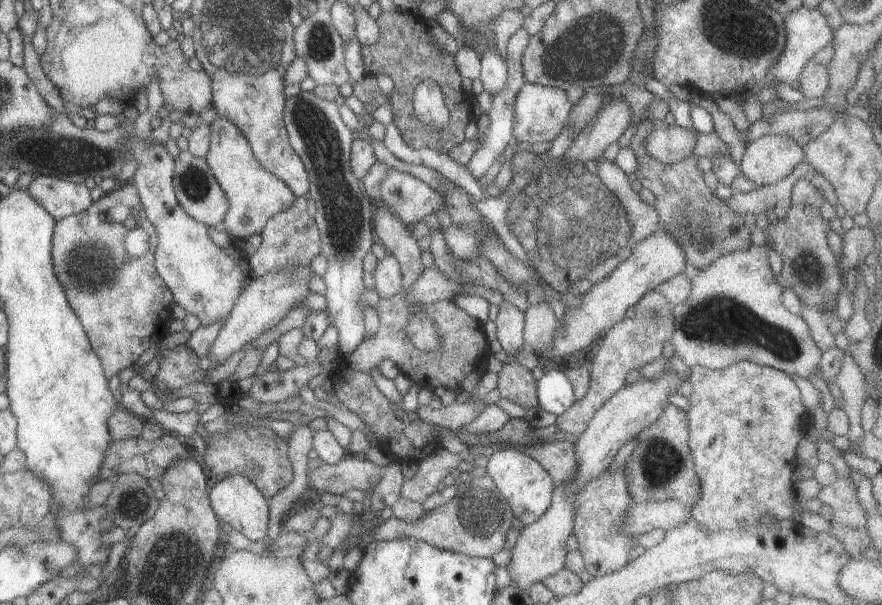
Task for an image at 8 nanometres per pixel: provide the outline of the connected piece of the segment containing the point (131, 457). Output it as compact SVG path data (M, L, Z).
M164 432L154 441L144 440L140 436L128 438L127 440L111 439L111 442L107 444L105 456L101 460L101 466L99 466L99 472L97 472L97 481L111 478L111 476L116 477L121 473L139 474L145 479L159 478L165 472L165 468L169 468L169 464L173 464L173 460L187 458L188 456L193 457L193 452L177 441L175 435L167 432Z

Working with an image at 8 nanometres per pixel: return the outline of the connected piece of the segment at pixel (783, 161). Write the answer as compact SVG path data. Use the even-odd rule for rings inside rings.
M773 134L746 143L738 165L740 174L760 187L787 176L801 161L802 147L791 137Z

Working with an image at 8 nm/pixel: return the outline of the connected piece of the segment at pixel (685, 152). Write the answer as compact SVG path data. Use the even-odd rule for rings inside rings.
M664 121L653 122L653 128L645 138L645 152L661 163L681 162L693 152L695 133L693 129L687 130Z

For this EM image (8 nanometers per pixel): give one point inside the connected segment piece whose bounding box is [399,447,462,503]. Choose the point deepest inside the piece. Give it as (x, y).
(431, 470)

